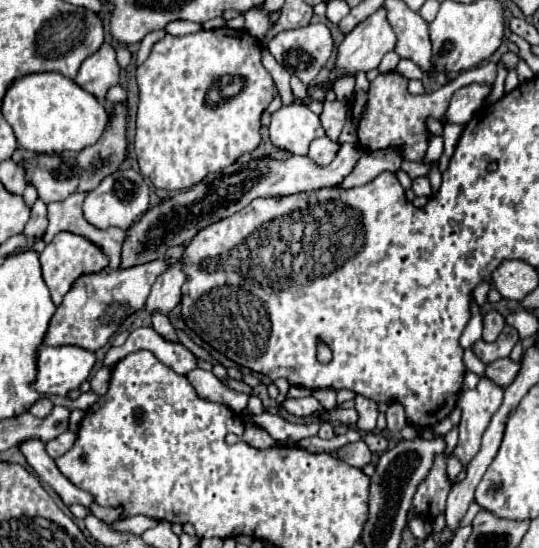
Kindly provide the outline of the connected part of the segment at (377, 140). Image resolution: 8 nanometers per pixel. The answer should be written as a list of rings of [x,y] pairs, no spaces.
[[[485,63],[479,67],[473,67],[469,71],[463,71],[457,75],[455,81],[443,85],[441,89],[433,91],[433,93],[425,93],[425,95],[411,95],[407,91],[407,79],[395,71],[391,73],[379,73],[375,81],[371,81],[369,87],[369,99],[367,99],[367,107],[365,113],[359,121],[359,145],[365,151],[381,151],[387,147],[397,149],[397,145],[405,145],[405,161],[423,161],[425,159],[425,151],[429,147],[429,137],[425,137],[425,133],[429,133],[427,129],[427,119],[433,117],[441,123],[445,123],[445,109],[449,107],[449,99],[451,95],[469,83],[495,83],[495,75],[497,75],[497,65],[495,63]]]

